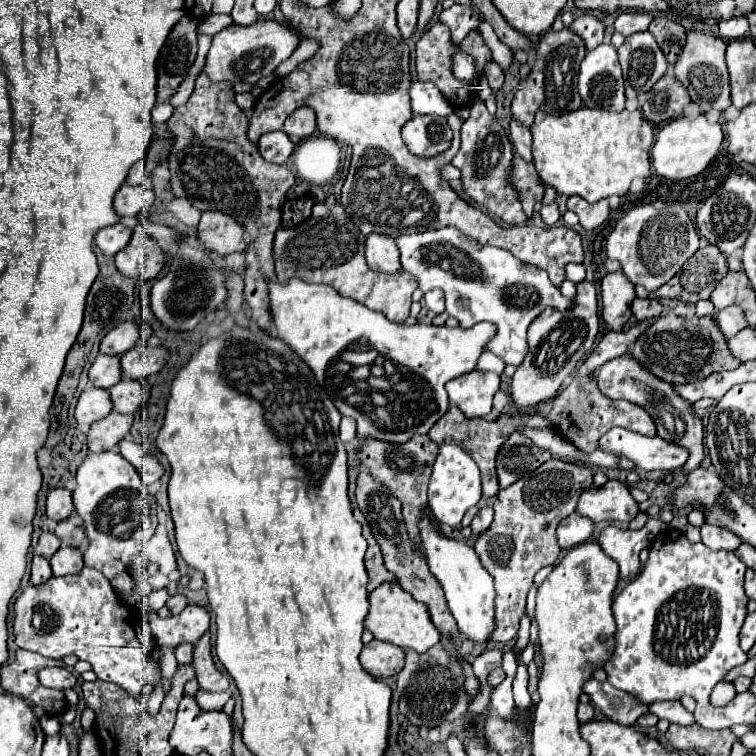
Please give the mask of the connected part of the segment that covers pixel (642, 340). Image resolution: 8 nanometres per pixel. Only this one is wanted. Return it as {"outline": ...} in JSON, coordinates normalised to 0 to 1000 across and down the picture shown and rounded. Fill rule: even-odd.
{"outline":[[[890,414],[872,419],[853,440],[848,440],[848,446],[832,462],[832,470],[848,478],[858,493],[885,507],[922,504],[946,491],[972,488],[978,483],[978,478],[964,467],[962,451],[940,419],[896,419]]]}

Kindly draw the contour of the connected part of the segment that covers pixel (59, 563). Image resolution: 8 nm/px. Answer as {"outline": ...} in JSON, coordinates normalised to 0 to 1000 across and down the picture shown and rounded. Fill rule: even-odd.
{"outline":[[[81,724],[67,739],[70,761],[97,761],[110,753],[110,731],[102,724]]]}

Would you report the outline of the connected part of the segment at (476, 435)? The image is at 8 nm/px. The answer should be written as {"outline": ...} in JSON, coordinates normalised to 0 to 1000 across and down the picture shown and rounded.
{"outline":[[[597,536],[594,544],[570,565],[567,578],[573,586],[583,589],[610,589],[610,594],[615,594],[628,612],[636,620],[636,639],[639,639],[639,657],[655,657],[660,652],[660,636],[657,636],[657,620],[655,620],[655,607],[657,599],[663,594],[663,589],[673,581],[676,573],[681,573],[687,565],[702,565],[702,567],[731,567],[731,562],[726,562],[726,557],[721,557],[718,549],[689,549],[689,552],[671,552],[665,549],[660,557],[649,557],[649,554],[620,554],[618,549],[610,546],[607,538]]]}

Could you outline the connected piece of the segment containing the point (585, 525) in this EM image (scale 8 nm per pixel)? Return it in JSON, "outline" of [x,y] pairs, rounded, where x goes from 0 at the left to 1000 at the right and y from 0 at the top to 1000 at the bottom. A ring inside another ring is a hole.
{"outline":[[[763,679],[747,684],[737,697],[737,716],[739,724],[747,729],[758,726],[766,718],[774,718],[782,708],[784,708],[784,689]]]}

